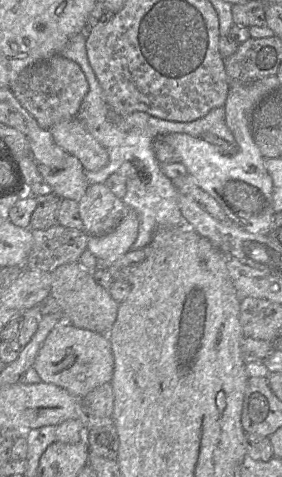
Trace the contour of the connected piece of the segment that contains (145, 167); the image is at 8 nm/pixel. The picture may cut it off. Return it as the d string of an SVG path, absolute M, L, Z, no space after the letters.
M87 33L76 34L60 52L60 55L80 66L89 86L76 117L95 140L107 150L109 155L106 166L98 171L86 171L85 176L89 185L104 183L113 173L119 173L126 177L126 194L122 201L129 210L135 211L139 218L138 235L131 250L146 248L157 229L186 225L178 203L179 192L172 184L172 181L162 172L161 164L154 154L152 143L156 136L185 133L194 137L201 137L204 133L211 133L231 145L235 145L235 138L226 124L224 107L214 108L204 117L192 122L168 121L141 111L128 115L115 112L107 104L102 87L89 64L86 38Z

